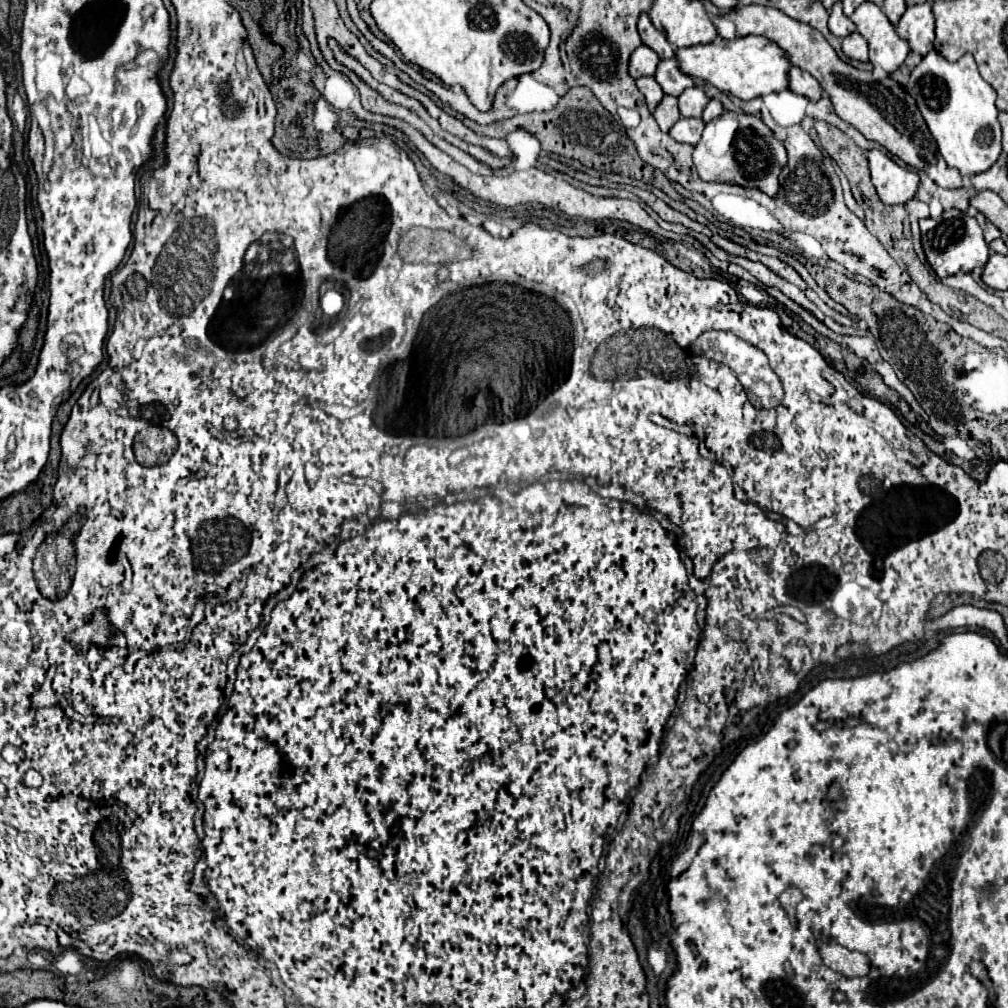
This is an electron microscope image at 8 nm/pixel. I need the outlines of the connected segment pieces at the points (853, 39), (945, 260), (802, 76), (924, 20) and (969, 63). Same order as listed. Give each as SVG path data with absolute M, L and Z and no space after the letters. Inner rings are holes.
M853 32L843 40L843 54L851 60L859 60L859 62L867 62L867 40L859 34Z
M945 210L939 218L925 218L919 222L921 226L921 240L923 250L937 272L939 278L957 274L957 272L971 272L977 266L985 266L989 260L989 246L983 238L983 230L977 220L961 210Z
M791 66L791 70L789 70L789 88L795 94L801 94L813 102L823 96L821 84L817 84L817 80L813 76L809 76L809 72L805 72L797 66Z
M925 2L907 8L895 30L909 42L913 52L925 56L929 50L933 50L935 40L935 16L931 12L931 4Z
M929 52L911 72L905 90L917 100L939 152L951 168L957 168L963 176L975 176L997 162L1001 154L1001 124L997 120L995 90L981 78L971 54L965 54L959 62L947 62L939 52Z

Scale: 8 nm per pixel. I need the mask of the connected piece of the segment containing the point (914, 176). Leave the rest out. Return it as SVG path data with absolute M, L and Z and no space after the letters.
M869 150L867 160L873 186L885 204L905 204L915 196L919 186L919 174L915 170L899 166L881 150Z

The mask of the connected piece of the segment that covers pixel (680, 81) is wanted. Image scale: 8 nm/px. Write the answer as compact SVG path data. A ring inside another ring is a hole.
M661 60L655 72L655 80L661 84L663 92L671 96L679 96L685 88L695 86L695 82L689 76L685 76L681 68L677 68L675 60Z

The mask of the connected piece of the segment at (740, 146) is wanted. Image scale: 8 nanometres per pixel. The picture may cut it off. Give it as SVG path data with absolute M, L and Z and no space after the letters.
M725 110L719 118L705 124L701 140L693 152L693 162L705 182L731 182L745 188L759 188L765 194L775 196L779 188L777 178L787 162L787 152L763 120L743 112L737 114Z

